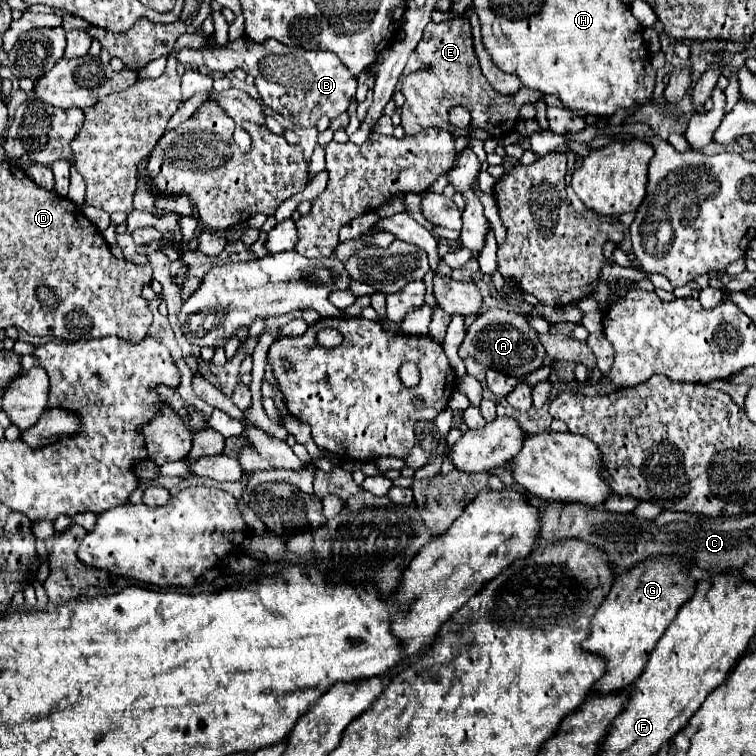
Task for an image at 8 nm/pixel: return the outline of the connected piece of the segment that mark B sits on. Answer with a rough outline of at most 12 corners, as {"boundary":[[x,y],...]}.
{"boundary":[[241,37],[177,63],[241,67],[263,103],[299,125],[347,111],[357,79],[331,51]]}

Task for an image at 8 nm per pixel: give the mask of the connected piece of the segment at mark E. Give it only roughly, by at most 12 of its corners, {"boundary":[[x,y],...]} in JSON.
{"boundary":[[467,19],[431,21],[403,79],[401,127],[513,131],[521,105],[481,73]]}

